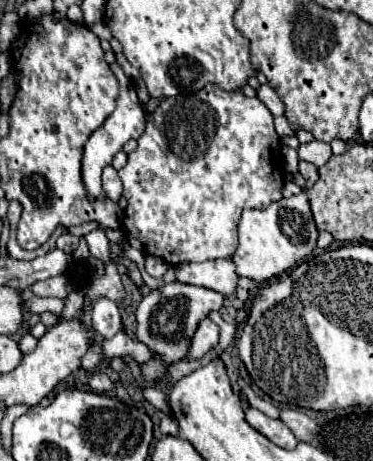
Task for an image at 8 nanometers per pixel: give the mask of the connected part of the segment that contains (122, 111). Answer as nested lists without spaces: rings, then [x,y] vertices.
[[[113,63],[111,65],[111,71],[115,73],[115,77],[119,79],[119,85],[121,85],[121,93],[119,93],[119,99],[117,99],[117,109],[105,119],[105,123],[91,133],[89,141],[85,143],[85,153],[83,153],[83,161],[81,161],[81,175],[83,175],[83,185],[85,185],[85,191],[87,191],[87,197],[89,201],[99,201],[99,199],[105,199],[105,193],[101,189],[101,171],[103,167],[111,165],[111,159],[115,157],[117,151],[121,151],[121,147],[129,141],[129,139],[139,139],[141,133],[145,131],[145,113],[141,109],[141,103],[137,99],[137,93],[131,85],[131,81],[125,77],[123,69],[119,63]]]

